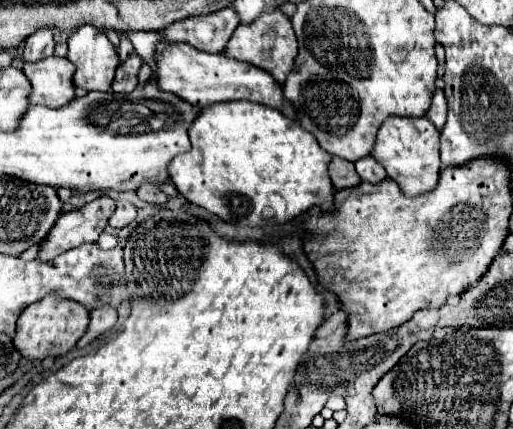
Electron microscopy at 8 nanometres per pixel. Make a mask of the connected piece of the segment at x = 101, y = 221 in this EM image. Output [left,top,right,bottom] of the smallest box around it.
[38,195,116,261]

